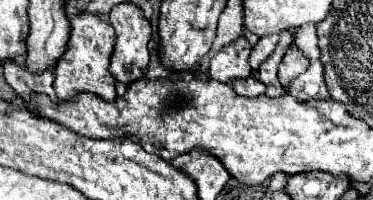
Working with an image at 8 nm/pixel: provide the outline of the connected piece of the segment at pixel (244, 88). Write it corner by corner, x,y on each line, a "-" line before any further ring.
247,77
245,81
233,81
231,87
243,97
261,97
261,95
265,95
265,85
259,79
253,79
253,77

